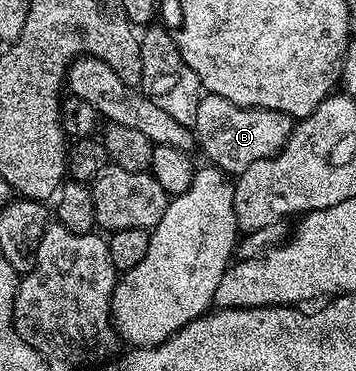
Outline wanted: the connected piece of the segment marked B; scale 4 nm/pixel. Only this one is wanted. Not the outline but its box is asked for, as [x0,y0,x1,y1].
[192,93,296,175]

